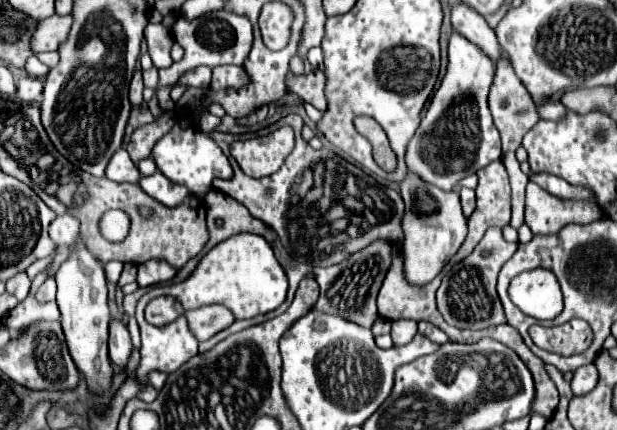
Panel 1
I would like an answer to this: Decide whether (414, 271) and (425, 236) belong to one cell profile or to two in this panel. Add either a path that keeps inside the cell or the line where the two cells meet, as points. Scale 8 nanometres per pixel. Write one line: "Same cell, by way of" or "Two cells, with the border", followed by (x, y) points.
Same cell, by way of (420, 253)

